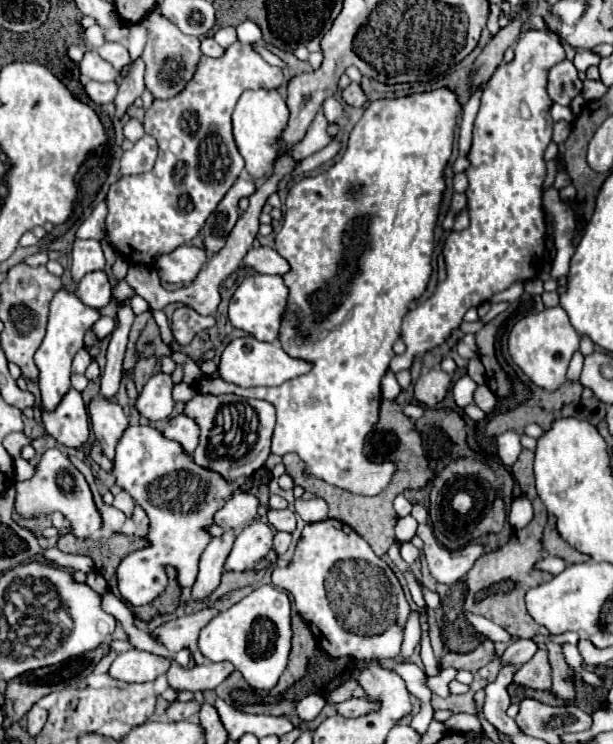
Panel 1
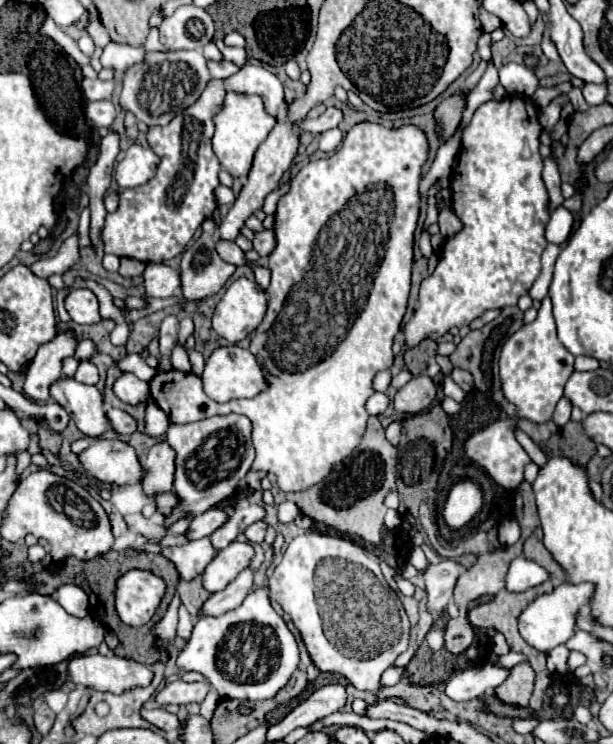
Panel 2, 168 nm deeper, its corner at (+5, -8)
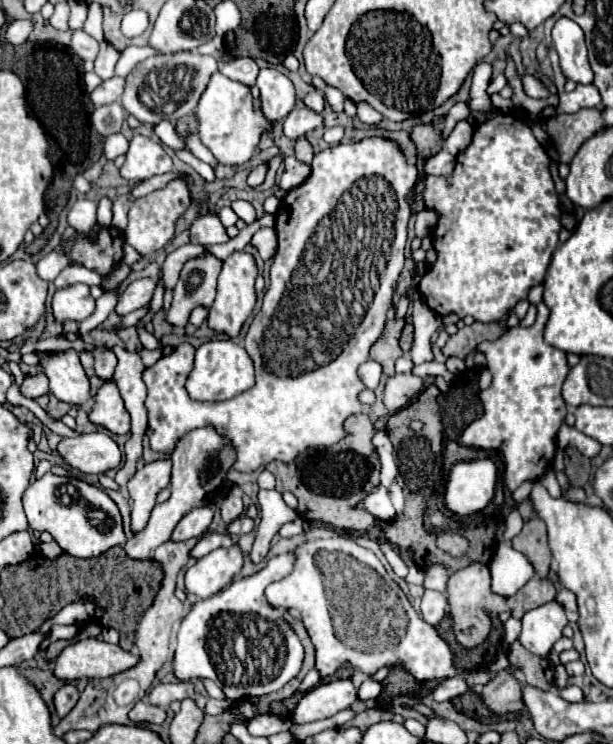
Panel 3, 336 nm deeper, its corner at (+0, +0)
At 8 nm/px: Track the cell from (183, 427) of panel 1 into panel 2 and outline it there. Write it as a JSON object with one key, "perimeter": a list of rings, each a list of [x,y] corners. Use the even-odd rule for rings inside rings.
{"perimeter":[[[162,442],[150,448],[144,460],[144,478],[142,478],[142,492],[148,498],[156,498],[158,494],[172,490],[174,458],[176,454],[168,446],[168,442]]]}

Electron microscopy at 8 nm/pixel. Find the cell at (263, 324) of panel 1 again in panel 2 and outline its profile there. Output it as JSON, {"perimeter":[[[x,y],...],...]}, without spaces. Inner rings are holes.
{"perimeter":[[[242,276],[228,286],[218,302],[212,316],[212,328],[230,344],[236,344],[256,330],[264,312],[266,292],[260,290],[254,280]]]}

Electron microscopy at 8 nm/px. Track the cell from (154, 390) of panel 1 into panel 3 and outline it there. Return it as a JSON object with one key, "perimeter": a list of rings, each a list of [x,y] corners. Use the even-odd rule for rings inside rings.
{"perimeter":[[[103,384],[101,390],[95,394],[95,404],[89,410],[91,422],[111,430],[113,434],[127,434],[131,428],[129,412],[123,406],[119,390],[115,384]]]}

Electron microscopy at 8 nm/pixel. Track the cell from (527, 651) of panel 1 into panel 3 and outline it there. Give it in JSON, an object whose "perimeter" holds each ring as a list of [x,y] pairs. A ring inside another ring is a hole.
{"perimeter":[[[447,678],[445,682],[441,682],[435,690],[433,690],[433,698],[437,702],[445,702],[445,700],[453,700],[455,696],[461,696],[465,692],[469,692],[469,684],[465,678]]]}

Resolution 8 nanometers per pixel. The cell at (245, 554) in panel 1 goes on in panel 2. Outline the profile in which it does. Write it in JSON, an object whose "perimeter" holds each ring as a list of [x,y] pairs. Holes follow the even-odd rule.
{"perimeter":[[[232,542],[222,548],[202,572],[202,586],[208,592],[220,592],[232,582],[252,560],[254,550],[248,542]]]}

